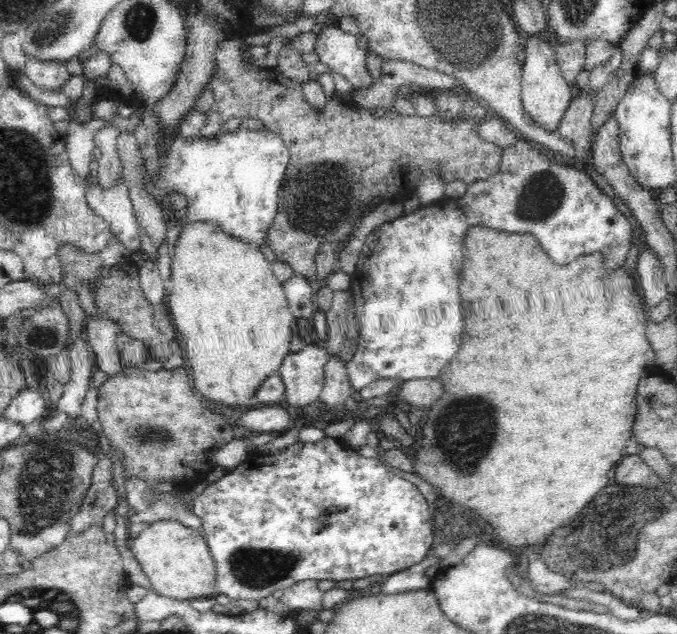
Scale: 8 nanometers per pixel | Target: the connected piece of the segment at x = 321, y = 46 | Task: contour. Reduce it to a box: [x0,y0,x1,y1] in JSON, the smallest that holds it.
[314,27,372,91]

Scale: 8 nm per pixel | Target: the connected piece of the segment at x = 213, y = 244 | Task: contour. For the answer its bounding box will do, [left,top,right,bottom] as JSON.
[166,222,296,406]

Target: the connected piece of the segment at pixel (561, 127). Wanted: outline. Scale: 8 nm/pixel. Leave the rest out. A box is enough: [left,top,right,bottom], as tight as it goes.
[557,90,594,160]

